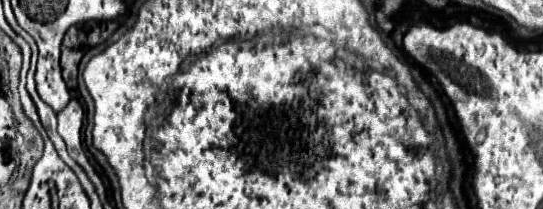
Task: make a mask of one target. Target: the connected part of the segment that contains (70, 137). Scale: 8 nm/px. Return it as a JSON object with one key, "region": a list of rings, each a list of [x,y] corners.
{"region":[[[72,98],[64,110],[58,112],[58,132],[64,138],[70,156],[86,170],[86,174],[90,174],[94,168],[94,164],[90,162],[84,146],[82,146],[82,138],[80,138],[80,128],[82,128],[82,120],[84,120],[84,112],[82,106],[78,104],[76,98]]]}

